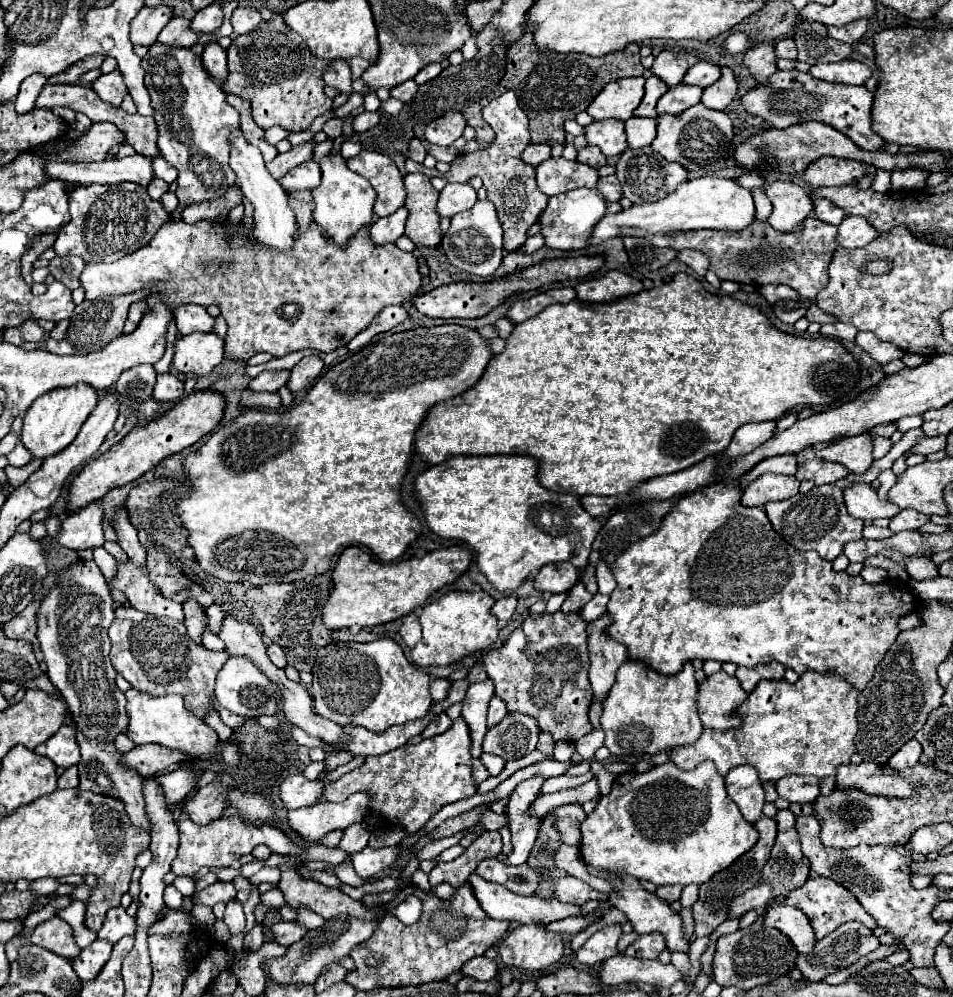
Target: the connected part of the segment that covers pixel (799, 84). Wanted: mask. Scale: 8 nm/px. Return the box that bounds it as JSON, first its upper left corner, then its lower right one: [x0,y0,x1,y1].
[743,69,885,151]

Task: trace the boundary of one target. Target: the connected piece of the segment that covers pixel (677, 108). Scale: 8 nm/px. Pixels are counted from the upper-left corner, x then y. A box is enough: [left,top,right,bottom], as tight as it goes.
[657,85,701,115]

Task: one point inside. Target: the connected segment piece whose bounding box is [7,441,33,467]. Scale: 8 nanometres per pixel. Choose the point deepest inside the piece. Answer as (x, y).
(19, 456)

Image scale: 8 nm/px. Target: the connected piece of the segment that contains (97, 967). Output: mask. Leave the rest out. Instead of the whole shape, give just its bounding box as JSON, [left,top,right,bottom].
[73,939,113,981]

